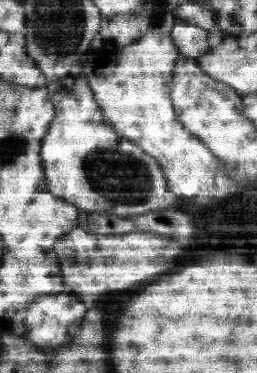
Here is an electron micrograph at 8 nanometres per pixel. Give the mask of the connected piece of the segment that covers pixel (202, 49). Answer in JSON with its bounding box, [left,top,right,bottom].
[170,19,208,59]

